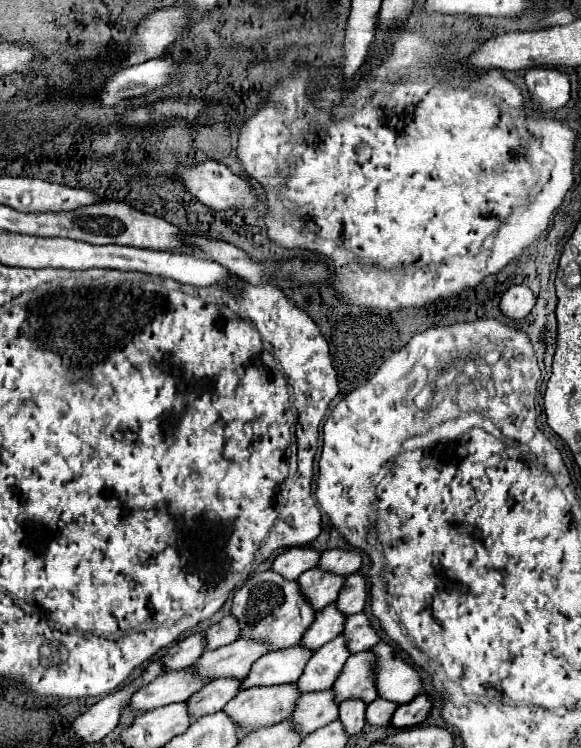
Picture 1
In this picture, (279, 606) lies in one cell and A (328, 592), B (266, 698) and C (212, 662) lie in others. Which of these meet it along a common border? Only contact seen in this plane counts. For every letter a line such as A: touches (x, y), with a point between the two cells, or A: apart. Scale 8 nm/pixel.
A: touches (304, 596)
B: apart
C: touches (257, 641)

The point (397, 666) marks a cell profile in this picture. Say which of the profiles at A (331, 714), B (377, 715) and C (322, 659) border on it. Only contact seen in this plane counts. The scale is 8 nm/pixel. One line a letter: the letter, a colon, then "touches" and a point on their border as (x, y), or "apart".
A: apart
B: touches (389, 699)
C: apart

